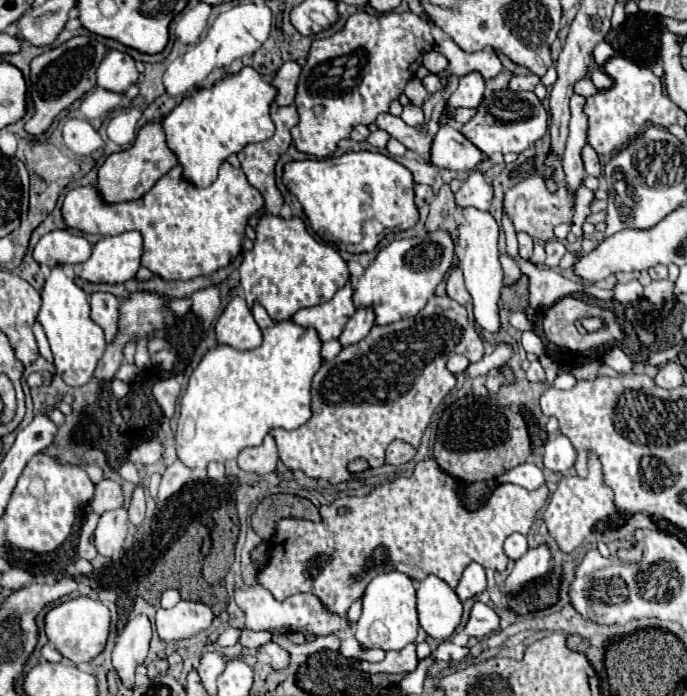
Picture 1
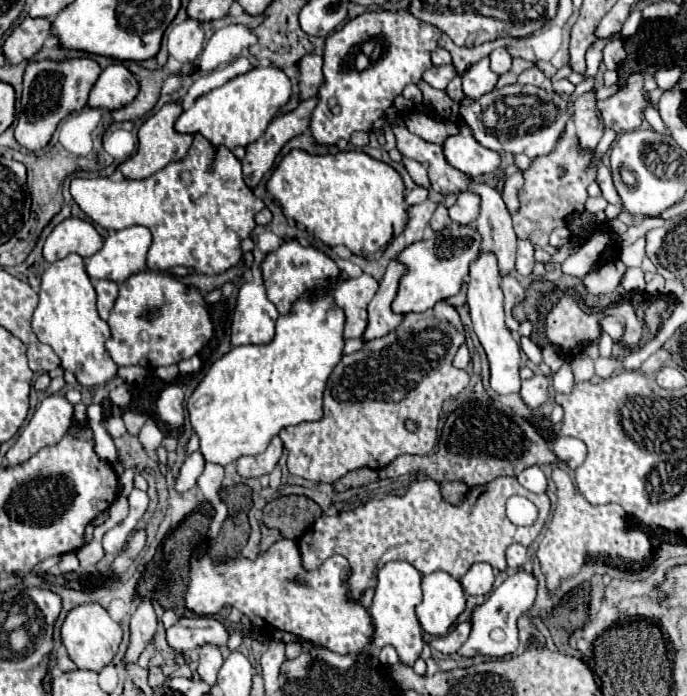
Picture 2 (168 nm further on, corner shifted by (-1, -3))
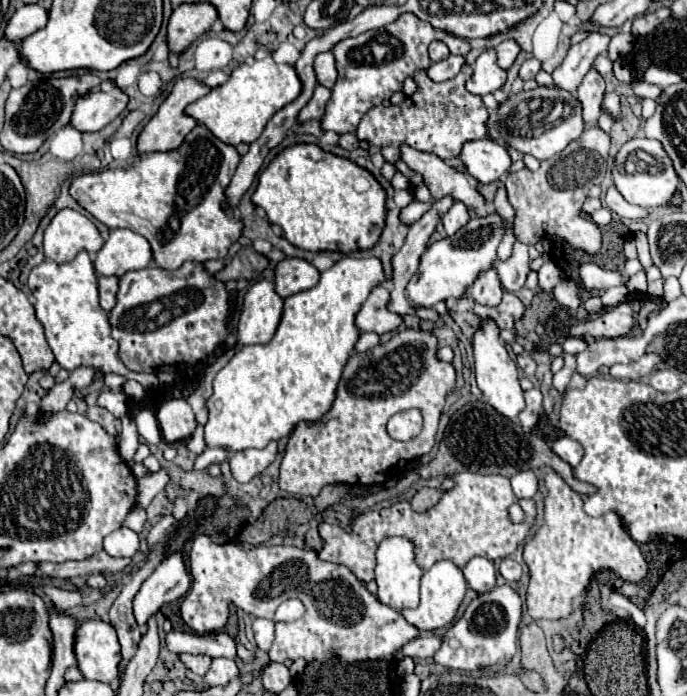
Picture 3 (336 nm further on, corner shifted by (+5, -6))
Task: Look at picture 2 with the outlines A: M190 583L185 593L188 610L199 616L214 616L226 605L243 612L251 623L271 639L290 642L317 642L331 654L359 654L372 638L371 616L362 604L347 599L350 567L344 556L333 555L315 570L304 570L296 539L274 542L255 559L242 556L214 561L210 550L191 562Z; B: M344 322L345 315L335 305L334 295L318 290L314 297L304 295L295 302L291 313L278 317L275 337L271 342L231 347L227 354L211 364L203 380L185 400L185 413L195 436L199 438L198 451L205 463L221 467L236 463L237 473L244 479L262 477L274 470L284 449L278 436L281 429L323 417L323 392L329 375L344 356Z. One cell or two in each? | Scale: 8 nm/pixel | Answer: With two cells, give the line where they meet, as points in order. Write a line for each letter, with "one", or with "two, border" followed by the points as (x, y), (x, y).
A: one
B: two, border (277, 435), (270, 440), (260, 453), (243, 455), (236, 462)

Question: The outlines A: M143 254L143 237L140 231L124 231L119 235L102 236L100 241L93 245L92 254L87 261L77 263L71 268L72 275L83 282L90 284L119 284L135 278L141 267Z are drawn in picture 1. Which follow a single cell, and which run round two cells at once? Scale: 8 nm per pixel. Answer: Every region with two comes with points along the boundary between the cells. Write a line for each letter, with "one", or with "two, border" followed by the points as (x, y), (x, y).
A: one

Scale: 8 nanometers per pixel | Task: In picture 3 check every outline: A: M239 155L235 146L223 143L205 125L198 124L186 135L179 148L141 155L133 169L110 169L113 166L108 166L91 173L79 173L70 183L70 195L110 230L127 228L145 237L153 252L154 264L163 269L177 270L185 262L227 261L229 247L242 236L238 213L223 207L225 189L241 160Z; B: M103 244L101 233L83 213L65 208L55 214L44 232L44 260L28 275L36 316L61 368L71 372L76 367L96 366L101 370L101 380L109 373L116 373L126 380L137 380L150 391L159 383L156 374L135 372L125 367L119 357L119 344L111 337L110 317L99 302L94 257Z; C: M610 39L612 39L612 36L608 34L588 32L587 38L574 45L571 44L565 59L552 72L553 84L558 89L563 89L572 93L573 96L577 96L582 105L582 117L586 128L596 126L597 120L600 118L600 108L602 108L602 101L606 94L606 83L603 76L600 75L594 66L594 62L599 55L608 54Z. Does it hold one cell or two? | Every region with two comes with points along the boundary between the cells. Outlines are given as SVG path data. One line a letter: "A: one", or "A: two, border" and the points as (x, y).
A: one
B: two, border (93, 257), (86, 250), (81, 250), (71, 260), (65, 262), (44, 260)
C: two, border (593, 66), (586, 71), (580, 80), (576, 88), (576, 95)

